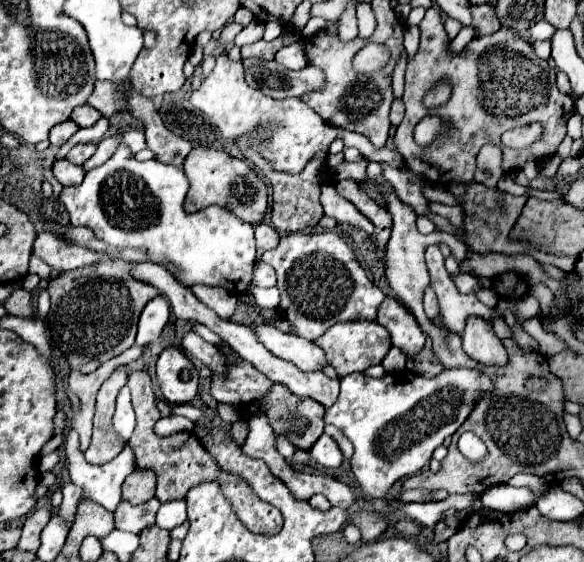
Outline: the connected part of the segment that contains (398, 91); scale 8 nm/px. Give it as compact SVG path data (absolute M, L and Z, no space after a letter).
M404 51L394 68L392 75L392 88L394 98L401 99L404 94L404 75L407 67L407 55Z

